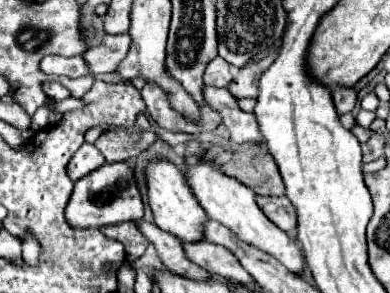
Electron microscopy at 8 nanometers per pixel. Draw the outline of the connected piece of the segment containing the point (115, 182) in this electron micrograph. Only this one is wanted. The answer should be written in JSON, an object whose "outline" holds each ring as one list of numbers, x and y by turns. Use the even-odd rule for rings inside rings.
{"outline":[[104,163,96,171,88,173,74,183,72,197,66,209,66,221,78,229,102,229,106,225,118,225,124,221,138,221,144,215,144,205,132,177,132,169,126,163]]}

